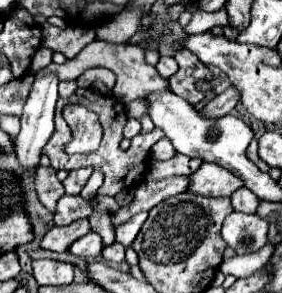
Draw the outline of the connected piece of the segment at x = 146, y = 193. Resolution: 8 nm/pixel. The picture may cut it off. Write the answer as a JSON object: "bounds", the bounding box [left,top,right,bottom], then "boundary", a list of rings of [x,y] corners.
{"bounds":[111,176,187,228],"boundary":[[[171,176],[159,182],[143,182],[135,188],[135,198],[131,200],[131,204],[121,206],[117,212],[111,214],[111,222],[113,228],[125,224],[127,220],[131,220],[135,214],[139,212],[147,212],[153,206],[157,206],[159,202],[167,200],[169,196],[175,196],[179,192],[185,192],[187,188],[187,176]]]}

